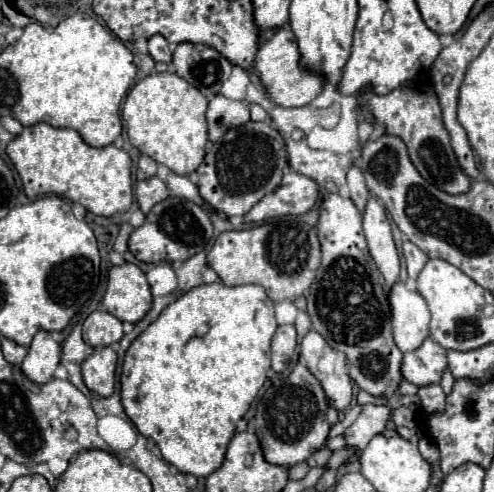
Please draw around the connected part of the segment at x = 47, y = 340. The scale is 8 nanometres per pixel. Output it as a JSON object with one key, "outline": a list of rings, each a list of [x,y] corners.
{"outline":[[[38,331],[22,361],[24,375],[34,383],[46,383],[52,379],[60,363],[60,345],[52,339],[48,331]]]}

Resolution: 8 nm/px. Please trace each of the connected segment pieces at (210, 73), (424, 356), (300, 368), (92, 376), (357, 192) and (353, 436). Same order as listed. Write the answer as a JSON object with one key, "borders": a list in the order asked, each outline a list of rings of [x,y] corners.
{"borders":[[[[180,43],[174,51],[172,65],[176,73],[202,91],[206,97],[220,93],[222,83],[230,77],[232,65],[218,51],[206,45]]],[[[426,337],[416,351],[404,353],[400,371],[406,381],[414,383],[416,387],[422,387],[422,385],[438,383],[446,367],[448,367],[446,349],[438,347],[438,343]]],[[[302,363],[292,369],[288,379],[280,387],[266,389],[264,397],[256,407],[254,417],[256,435],[260,439],[266,461],[274,465],[292,467],[296,463],[306,461],[314,451],[318,451],[330,431],[330,425],[326,421],[326,409],[328,399],[322,391],[322,385]]],[[[110,347],[94,349],[94,353],[82,365],[84,383],[92,393],[100,397],[110,397],[114,393],[116,375],[116,353]]],[[[358,165],[350,167],[350,171],[348,171],[348,189],[350,189],[350,197],[352,197],[352,201],[356,203],[356,207],[358,207],[360,211],[364,211],[370,191],[368,191],[368,187],[366,187],[364,175],[362,175],[362,171],[360,171]]],[[[370,403],[362,405],[362,413],[344,433],[346,445],[356,447],[358,449],[356,455],[360,455],[374,435],[386,431],[386,423],[390,419],[392,419],[390,405],[370,405]]]]}

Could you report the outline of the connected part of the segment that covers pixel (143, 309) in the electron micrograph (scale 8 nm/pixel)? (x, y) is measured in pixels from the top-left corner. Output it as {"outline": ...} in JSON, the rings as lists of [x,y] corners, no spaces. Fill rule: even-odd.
{"outline":[[[134,263],[112,267],[102,303],[104,309],[110,311],[116,319],[138,323],[152,307],[150,285],[144,271]]]}

